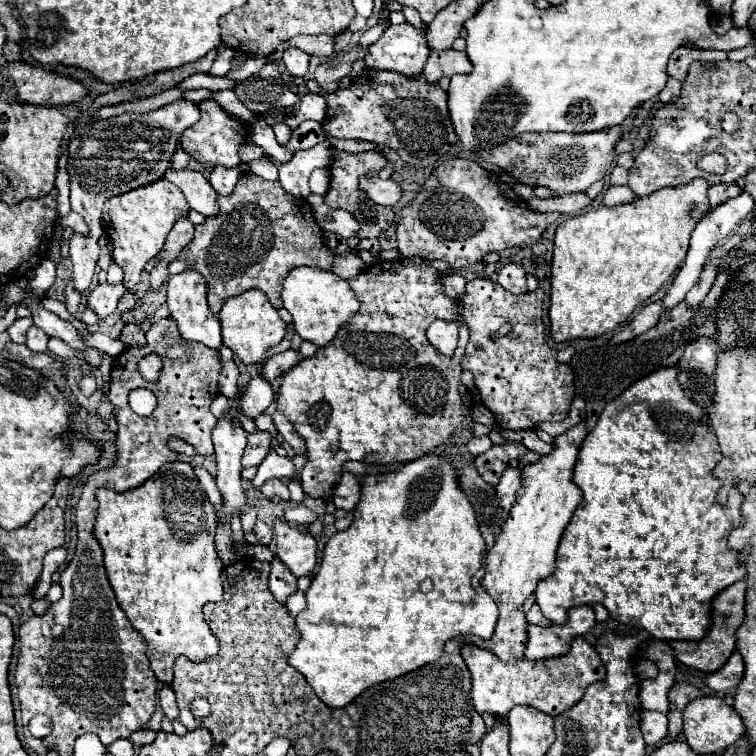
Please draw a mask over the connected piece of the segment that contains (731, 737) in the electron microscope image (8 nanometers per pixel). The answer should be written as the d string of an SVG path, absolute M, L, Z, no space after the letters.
M705 696L689 702L683 710L683 732L687 736L687 744L697 752L697 754L717 754L723 752L727 746L737 742L745 734L745 724L741 716L727 706L721 698L715 696Z

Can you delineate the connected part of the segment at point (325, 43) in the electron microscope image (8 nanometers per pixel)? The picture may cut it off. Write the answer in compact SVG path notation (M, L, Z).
M295 36L295 38L289 38L287 42L283 42L277 48L275 56L281 58L281 54L287 46L299 48L309 56L331 56L333 54L333 44L335 44L333 36Z

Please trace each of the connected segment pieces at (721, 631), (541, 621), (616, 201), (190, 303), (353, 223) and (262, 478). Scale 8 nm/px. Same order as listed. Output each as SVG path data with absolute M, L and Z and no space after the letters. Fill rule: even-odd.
M735 582L733 586L725 588L715 600L713 600L713 622L711 628L707 630L703 640L695 640L695 642L669 642L675 660L683 662L689 668L697 668L705 674L717 672L733 654L735 650L735 630L741 626L745 618L745 582Z
M533 604L531 610L527 612L527 622L529 622L529 624L539 624L539 626L549 626L549 624L551 624L551 622L541 614L541 610L539 610L537 604Z
M611 186L603 194L603 204L605 206L619 206L619 204L629 204L637 196L631 192L629 186Z
M185 270L177 276L171 276L167 282L167 306L171 312L171 318L177 322L179 334L185 340L193 340L199 344L205 344L211 350L221 350L221 324L219 318L209 312L207 300L205 300L205 278L197 276L193 270Z
M327 204L313 206L313 218L321 226L321 230L335 232L343 238L353 238L359 230L359 224L351 212L339 210L339 208L335 210L335 208L329 208Z
M271 450L269 456L257 468L257 476L253 478L253 488L259 490L263 486L263 482L267 482L271 478L287 478L287 480L299 482L299 474L295 472L293 462L287 456L277 456L275 450Z

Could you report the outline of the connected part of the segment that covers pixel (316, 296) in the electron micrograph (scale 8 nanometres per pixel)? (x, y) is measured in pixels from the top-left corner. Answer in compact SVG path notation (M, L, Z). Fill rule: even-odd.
M301 266L289 272L289 276L283 282L281 298L285 308L293 316L293 326L301 340L313 342L319 348L327 346L335 338L337 330L359 310L359 300L355 298L355 292L351 290L347 280L335 276L333 272L309 266Z

